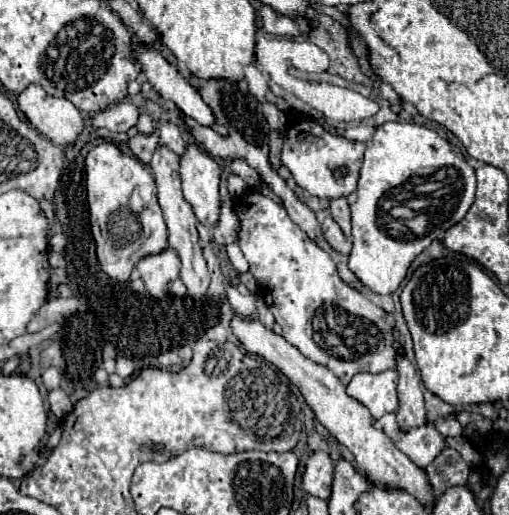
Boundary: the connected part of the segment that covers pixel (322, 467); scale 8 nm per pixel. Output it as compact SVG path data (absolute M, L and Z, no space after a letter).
M313 451L305 463L303 489L309 495L327 499L331 495L331 469L333 469L331 457L325 451Z

